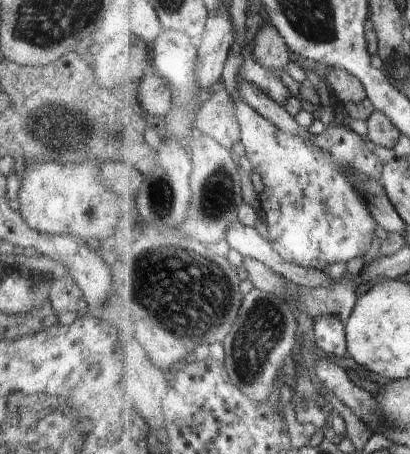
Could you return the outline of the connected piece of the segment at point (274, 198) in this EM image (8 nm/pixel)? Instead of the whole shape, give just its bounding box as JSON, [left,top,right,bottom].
[235,101,385,271]

